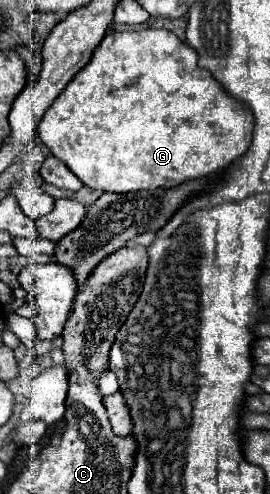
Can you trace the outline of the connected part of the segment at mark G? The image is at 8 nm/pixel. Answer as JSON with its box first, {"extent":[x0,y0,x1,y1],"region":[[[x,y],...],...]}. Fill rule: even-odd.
{"extent":[38,30,254,192],"region":[[[108,30],[100,46],[94,50],[90,62],[68,82],[68,86],[62,90],[62,94],[54,100],[54,104],[44,114],[38,136],[48,146],[50,154],[54,154],[58,160],[62,160],[86,186],[98,188],[102,192],[132,192],[132,190],[154,190],[154,188],[174,188],[182,184],[184,180],[204,178],[220,168],[226,168],[230,162],[234,162],[238,156],[242,156],[252,138],[254,128],[254,116],[252,112],[238,100],[230,98],[222,86],[212,78],[212,74],[198,66],[198,54],[182,42],[174,32],[170,30]]]}

